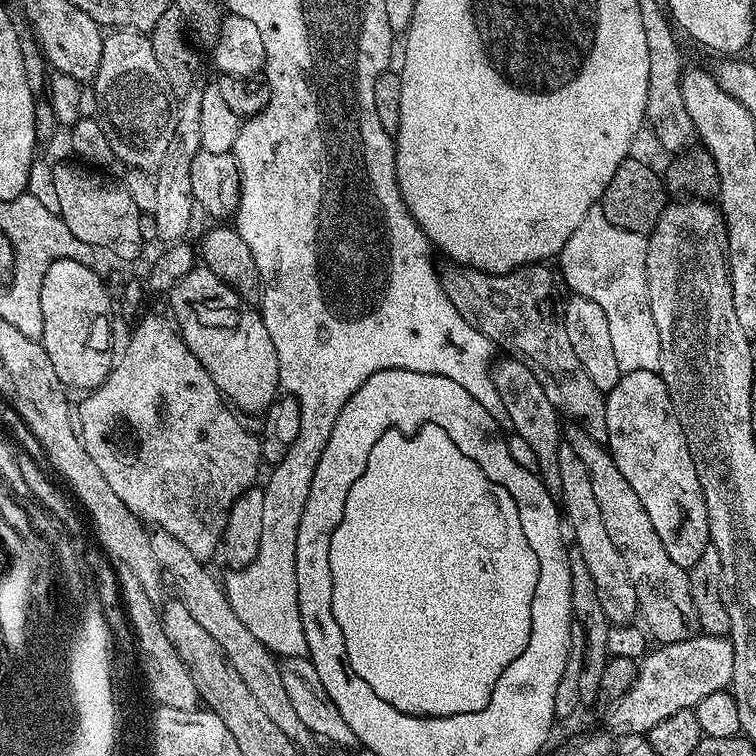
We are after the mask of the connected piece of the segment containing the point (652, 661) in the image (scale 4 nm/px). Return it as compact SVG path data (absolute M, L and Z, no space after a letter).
M697 634L689 640L662 644L653 649L653 652L645 658L644 664L642 660L639 665L634 686L630 686L630 690L622 698L611 701L609 708L612 709L608 712L607 727L621 736L644 736L651 728L658 726L658 722L678 714L684 708L695 709L696 704L702 702L702 698L715 692L725 691L732 683L734 650L728 636Z

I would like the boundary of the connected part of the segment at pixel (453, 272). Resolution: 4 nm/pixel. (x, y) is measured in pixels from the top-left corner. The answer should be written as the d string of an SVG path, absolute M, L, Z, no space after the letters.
M455 262L445 265L445 268L439 269L440 285L444 288L446 298L454 302L454 310L458 310L458 314L462 314L462 318L466 318L470 326L486 334L486 338L492 341L497 349L505 348L509 357L528 367L538 378L538 382L542 382L546 398L550 398L557 412L565 417L573 416L576 419L573 421L578 422L579 427L584 428L590 438L594 438L594 442L607 445L606 396L598 390L598 386L594 386L594 381L590 374L586 374L582 362L578 362L578 354L574 354L574 346L570 346L570 338L566 338L561 317L557 309L556 312L552 309L552 272L548 269L549 265L544 262L528 264L525 268L517 268L515 272L508 272L505 276L490 274Z

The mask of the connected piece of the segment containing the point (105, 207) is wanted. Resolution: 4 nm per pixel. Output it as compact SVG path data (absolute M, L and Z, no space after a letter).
M79 163L52 164L54 187L58 193L58 214L70 226L74 238L82 238L94 250L113 252L120 260L132 260L140 252L142 241L138 222L142 213L123 183L99 176L99 171Z

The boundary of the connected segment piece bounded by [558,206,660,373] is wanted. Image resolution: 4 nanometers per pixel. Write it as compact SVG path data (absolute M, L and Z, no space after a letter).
M603 207L591 208L578 222L578 230L570 234L566 246L561 250L558 263L564 280L568 283L568 292L577 296L590 298L590 302L598 302L602 310L606 310L606 322L610 322L610 342L614 342L614 354L618 358L621 373L634 370L660 370L660 339L658 326L654 326L654 314L650 314L650 294L646 282L647 239L641 233L622 230L614 226L604 213Z

